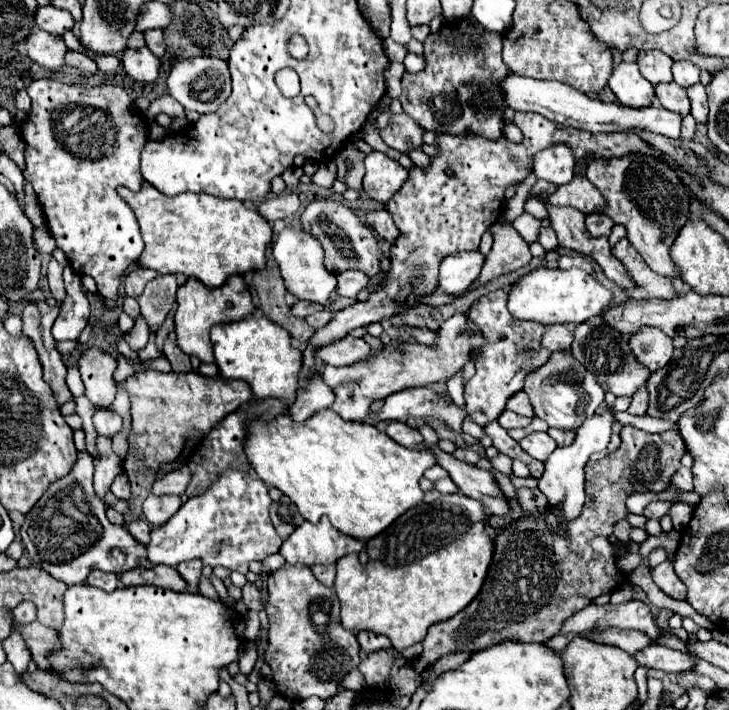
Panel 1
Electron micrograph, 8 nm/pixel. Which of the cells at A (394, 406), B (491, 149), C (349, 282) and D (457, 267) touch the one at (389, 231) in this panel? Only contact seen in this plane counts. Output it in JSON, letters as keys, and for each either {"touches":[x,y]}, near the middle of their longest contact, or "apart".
{"A":"apart","B":{"touches":[394,223]},"C":"apart","D":"apart"}

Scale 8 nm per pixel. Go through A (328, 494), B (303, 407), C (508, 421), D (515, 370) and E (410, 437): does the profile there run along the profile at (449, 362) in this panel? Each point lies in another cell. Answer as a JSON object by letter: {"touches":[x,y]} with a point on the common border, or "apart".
{"A":{"touches":[345,419]},"B":{"touches":[330,386]},"C":"apart","D":{"touches":[483,345]},"E":"apart"}

